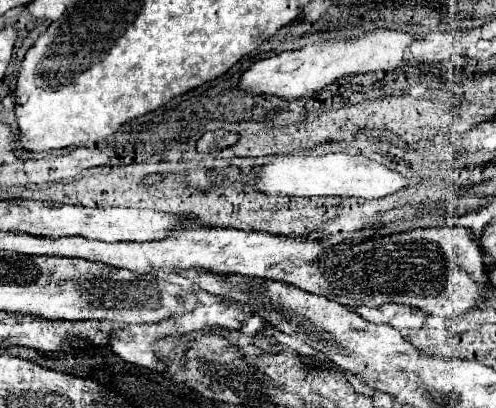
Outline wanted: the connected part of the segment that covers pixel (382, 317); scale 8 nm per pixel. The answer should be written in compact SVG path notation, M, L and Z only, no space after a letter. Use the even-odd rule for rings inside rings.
M387 303L381 307L353 307L353 311L357 311L365 321L387 323L395 329L421 329L427 319L427 315L419 309L397 303Z

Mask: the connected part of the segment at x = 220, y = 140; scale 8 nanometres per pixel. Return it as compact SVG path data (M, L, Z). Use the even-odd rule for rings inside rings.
M211 131L211 133L205 133L199 141L197 141L197 151L201 153L207 153L209 149L225 149L225 147L231 147L239 141L237 133L227 133L227 131Z

